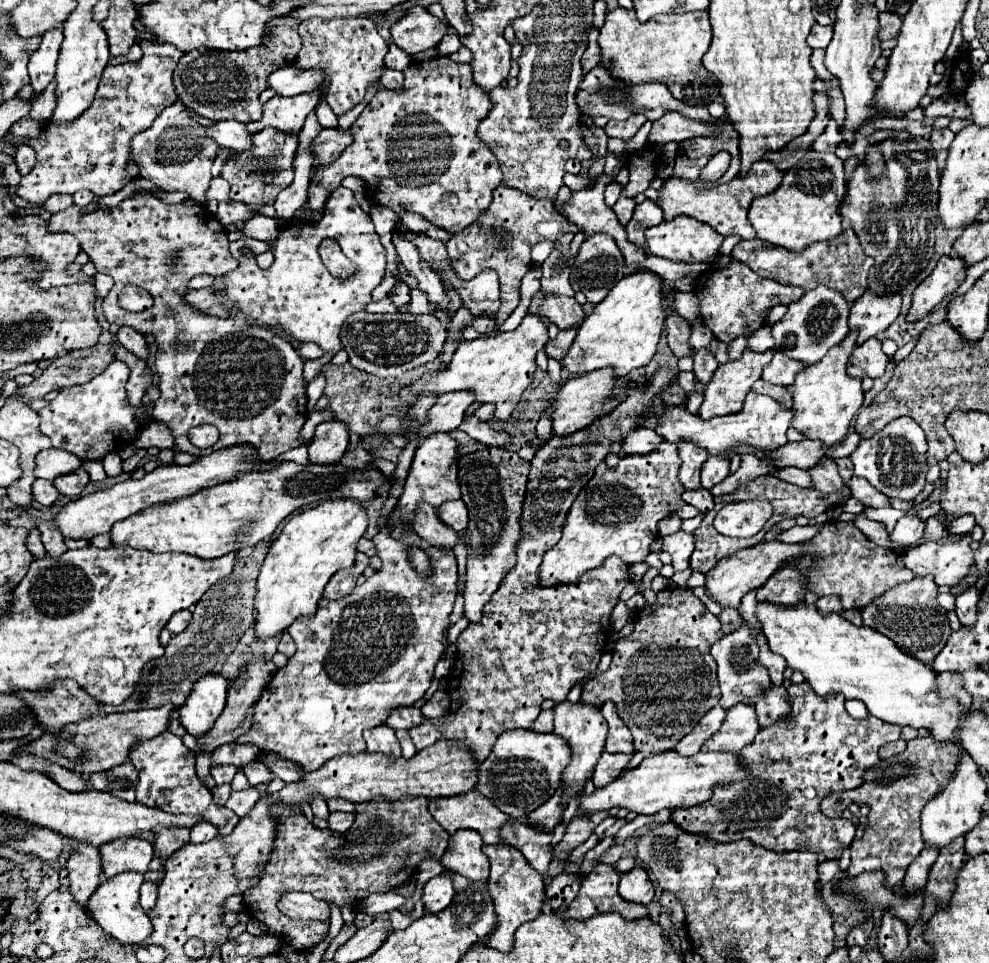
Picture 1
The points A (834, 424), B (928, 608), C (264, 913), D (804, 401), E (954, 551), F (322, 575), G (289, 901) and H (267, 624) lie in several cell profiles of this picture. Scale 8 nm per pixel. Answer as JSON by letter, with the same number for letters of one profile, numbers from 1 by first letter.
{"A":1,"B":2,"C":3,"D":1,"E":4,"F":5,"G":6,"H":5}

